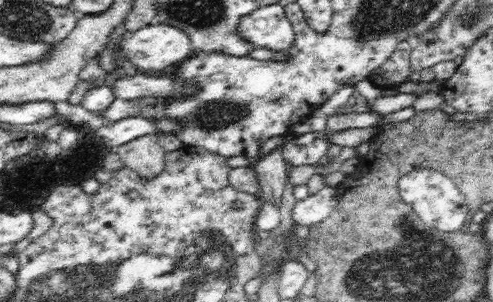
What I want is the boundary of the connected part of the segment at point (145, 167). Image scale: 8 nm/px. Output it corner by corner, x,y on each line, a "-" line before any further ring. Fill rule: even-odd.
145,134
119,146
116,151
123,165
143,178
159,176
166,166
166,152
159,146
157,135

